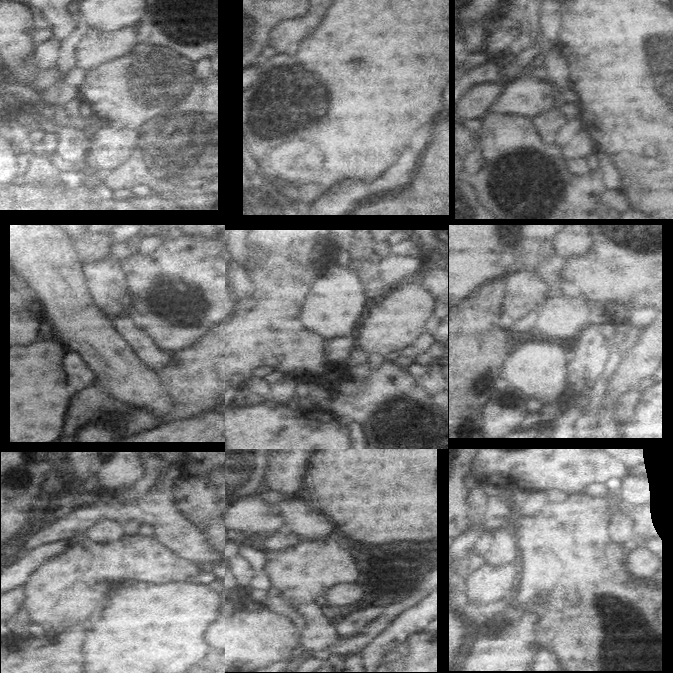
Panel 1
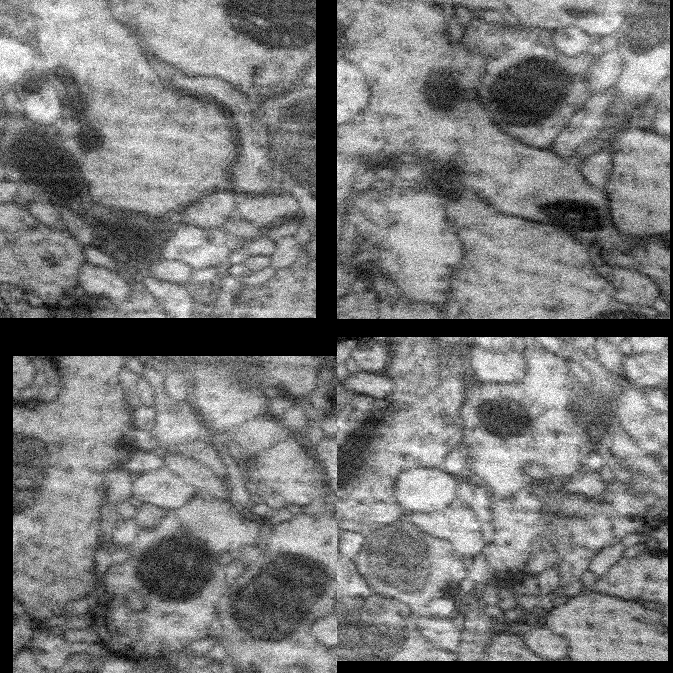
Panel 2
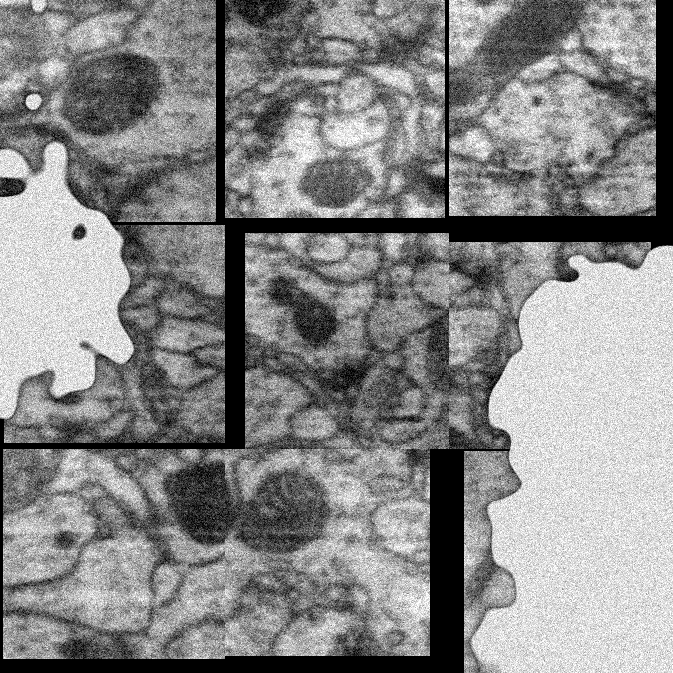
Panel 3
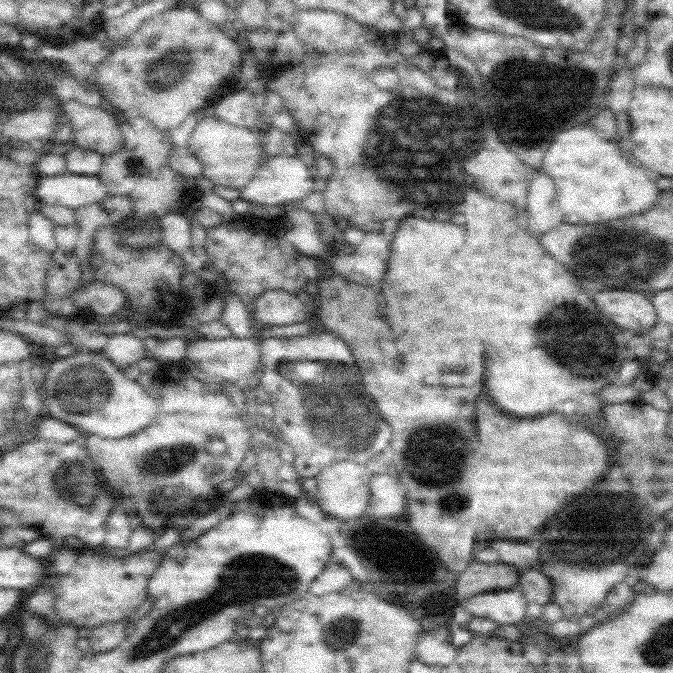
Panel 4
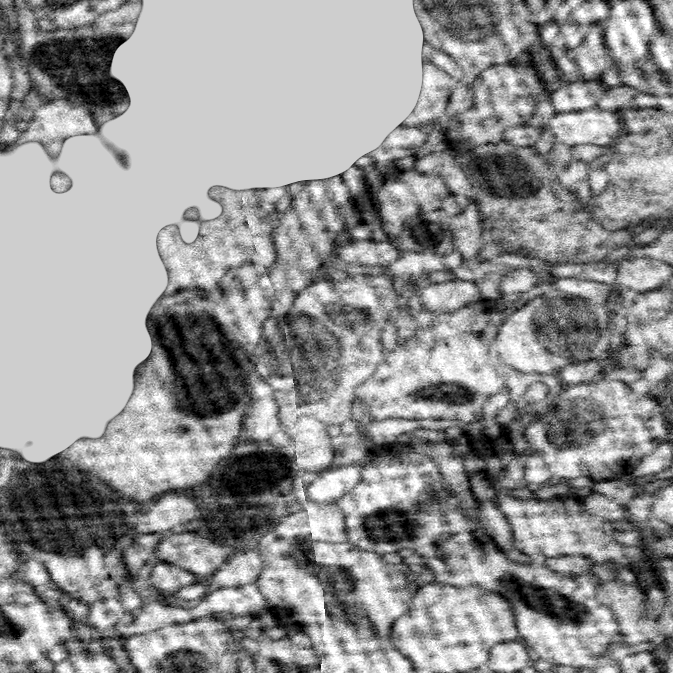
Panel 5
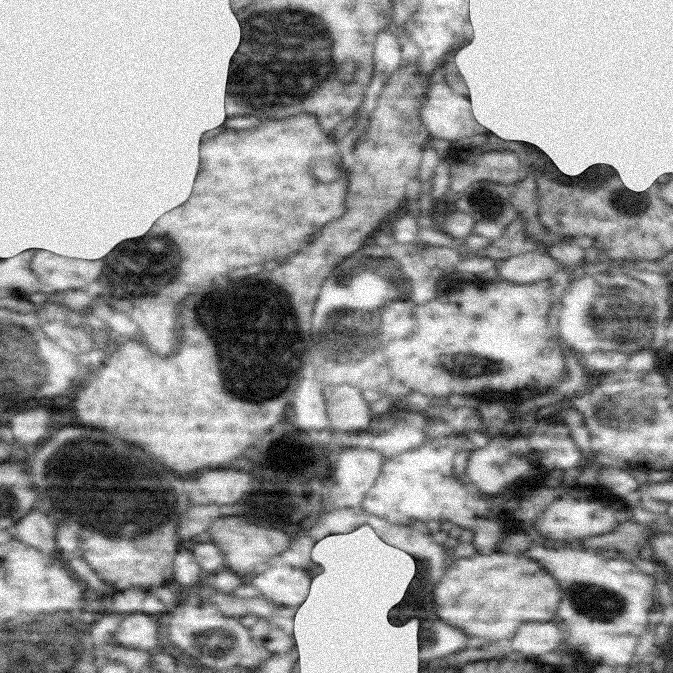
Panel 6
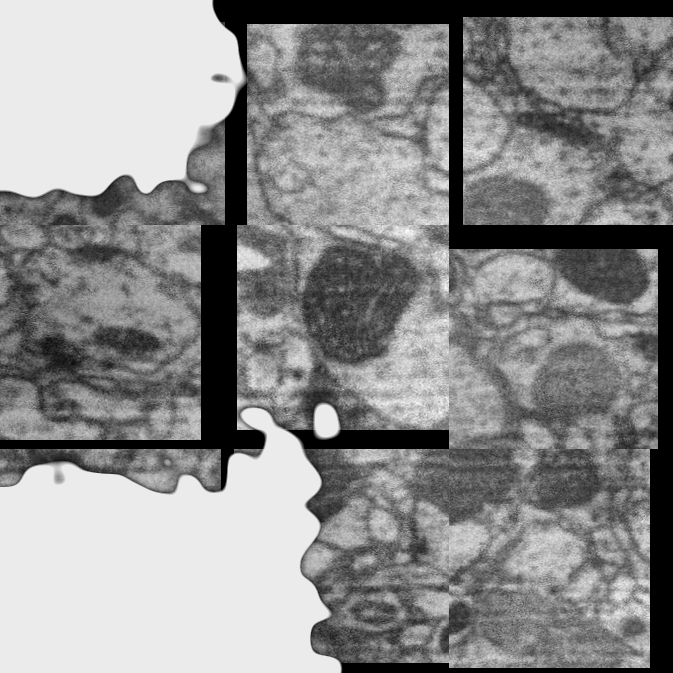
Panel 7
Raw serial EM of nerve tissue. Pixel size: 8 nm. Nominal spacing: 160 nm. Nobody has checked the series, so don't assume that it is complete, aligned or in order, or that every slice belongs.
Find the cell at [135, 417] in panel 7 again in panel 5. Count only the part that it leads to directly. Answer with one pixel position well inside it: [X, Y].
[331, 486]

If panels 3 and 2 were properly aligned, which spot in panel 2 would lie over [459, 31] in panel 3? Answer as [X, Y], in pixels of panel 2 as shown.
[120, 166]

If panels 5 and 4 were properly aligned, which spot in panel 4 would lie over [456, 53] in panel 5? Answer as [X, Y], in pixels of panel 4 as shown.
[179, 109]

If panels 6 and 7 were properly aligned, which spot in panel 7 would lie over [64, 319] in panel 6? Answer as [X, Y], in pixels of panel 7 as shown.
[511, 331]

